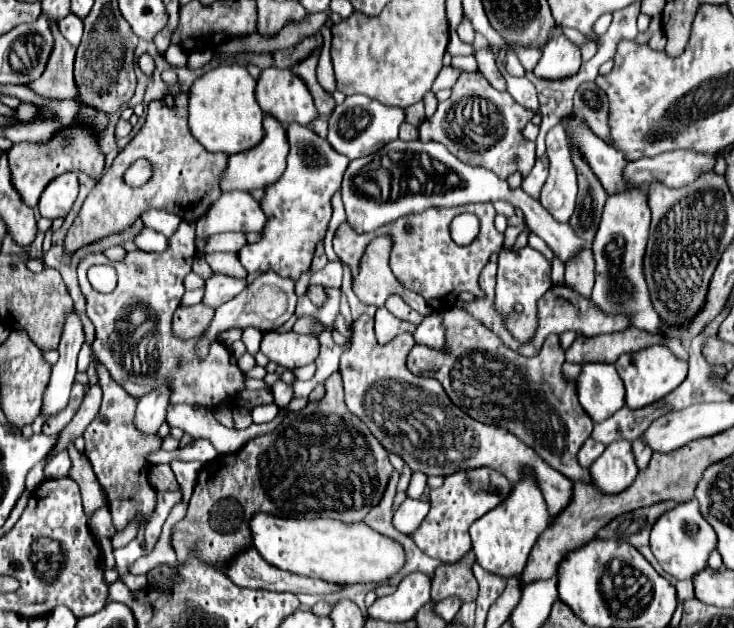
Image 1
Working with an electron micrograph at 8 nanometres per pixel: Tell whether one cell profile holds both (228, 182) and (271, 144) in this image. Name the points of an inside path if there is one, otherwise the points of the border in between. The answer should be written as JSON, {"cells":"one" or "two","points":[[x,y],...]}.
{"cells":"one","points":[[251,165]]}

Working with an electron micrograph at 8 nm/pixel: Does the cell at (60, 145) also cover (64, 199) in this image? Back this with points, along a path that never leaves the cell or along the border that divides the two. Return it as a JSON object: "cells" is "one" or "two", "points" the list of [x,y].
{"cells":"two","points":[[38,206],[44,189],[56,177],[69,172],[78,174]]}

